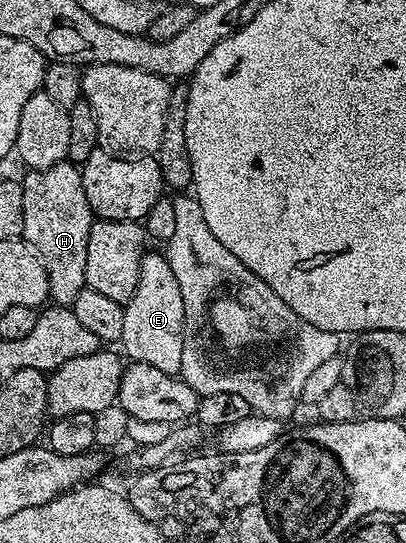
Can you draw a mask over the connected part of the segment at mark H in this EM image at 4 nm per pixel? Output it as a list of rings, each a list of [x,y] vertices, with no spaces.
[[[68,160],[44,169],[31,169],[21,179],[24,194],[22,238],[37,253],[48,274],[50,300],[70,306],[86,285],[88,236],[94,215],[84,193],[81,169]]]

